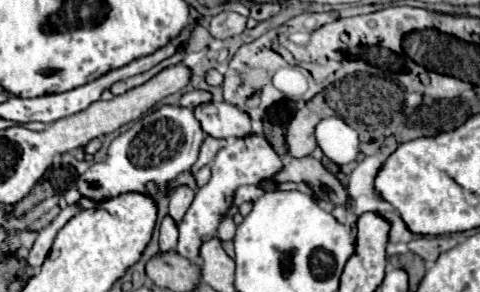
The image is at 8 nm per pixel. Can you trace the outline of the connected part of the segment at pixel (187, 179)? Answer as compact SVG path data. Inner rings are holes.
M190 171L180 174L176 179L171 182L172 189L169 193L171 193L175 188L180 185L187 185L194 190L198 189L194 175Z

